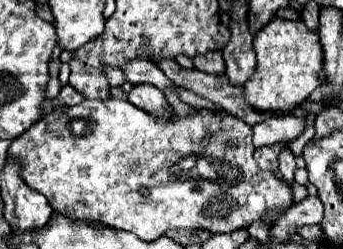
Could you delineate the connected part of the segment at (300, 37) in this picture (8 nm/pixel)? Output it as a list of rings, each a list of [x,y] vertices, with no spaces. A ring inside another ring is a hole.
[[[273,18],[257,32],[253,46],[257,54],[257,70],[243,90],[245,98],[259,112],[291,112],[293,106],[307,100],[311,92],[323,84],[323,48],[319,48],[319,34],[309,30],[303,20]]]

